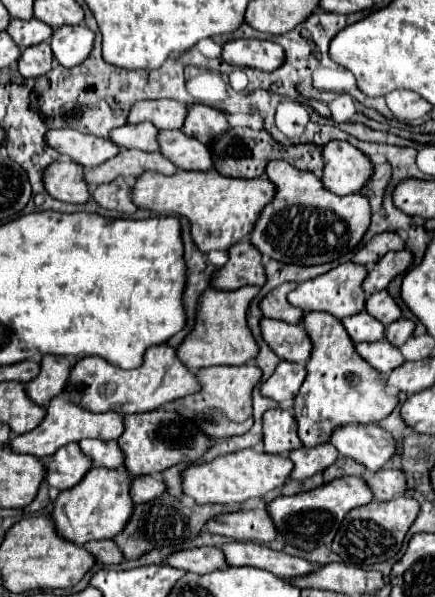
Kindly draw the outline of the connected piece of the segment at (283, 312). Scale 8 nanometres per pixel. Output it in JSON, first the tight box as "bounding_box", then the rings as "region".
{"bounding_box":[259,281,303,323],"region":[[[289,281],[289,283],[281,283],[279,287],[275,287],[271,293],[267,293],[261,303],[259,303],[259,309],[263,311],[263,317],[269,317],[269,319],[279,319],[279,321],[285,321],[285,323],[301,323],[301,317],[303,317],[303,311],[289,305],[287,303],[287,293],[293,291],[297,287],[297,283]]]}

